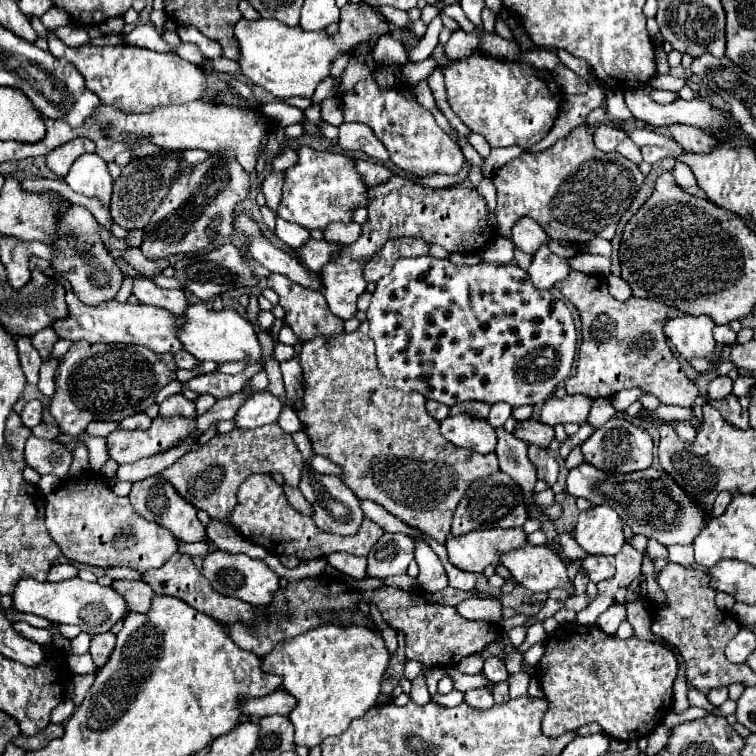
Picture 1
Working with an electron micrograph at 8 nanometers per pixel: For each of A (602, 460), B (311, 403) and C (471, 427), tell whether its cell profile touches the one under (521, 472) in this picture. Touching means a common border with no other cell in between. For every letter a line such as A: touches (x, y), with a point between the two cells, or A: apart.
A: apart
B: touches (497, 459)
C: touches (496, 440)

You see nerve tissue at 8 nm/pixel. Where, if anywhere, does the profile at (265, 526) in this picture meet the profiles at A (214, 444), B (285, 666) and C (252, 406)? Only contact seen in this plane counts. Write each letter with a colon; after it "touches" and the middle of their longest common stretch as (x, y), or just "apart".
A: touches (237, 491)
B: apart
C: apart

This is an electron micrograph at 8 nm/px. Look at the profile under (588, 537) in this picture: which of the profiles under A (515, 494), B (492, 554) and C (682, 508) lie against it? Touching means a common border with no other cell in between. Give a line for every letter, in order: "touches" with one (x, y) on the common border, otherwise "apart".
A: apart
B: apart
C: touches (613, 508)

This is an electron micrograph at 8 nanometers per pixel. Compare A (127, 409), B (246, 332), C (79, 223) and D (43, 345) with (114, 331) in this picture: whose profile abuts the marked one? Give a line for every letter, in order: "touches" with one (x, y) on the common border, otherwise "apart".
A: touches (123, 343)
B: touches (177, 331)
C: touches (89, 304)
D: touches (55, 332)

